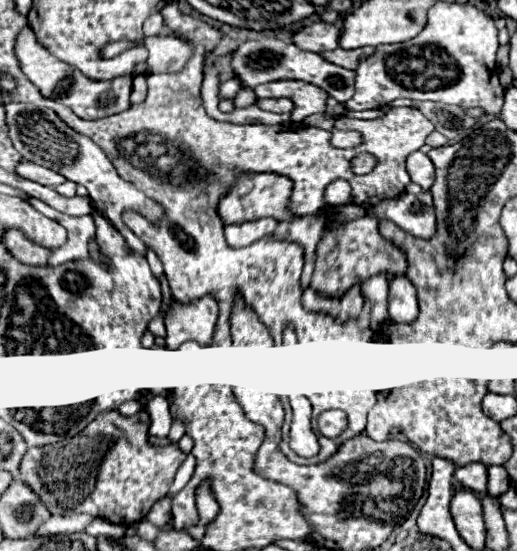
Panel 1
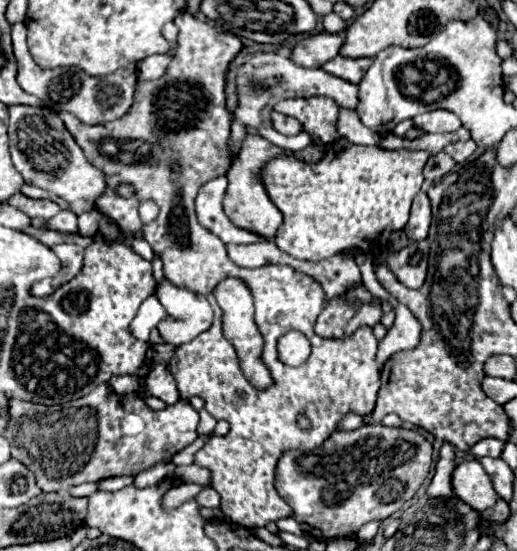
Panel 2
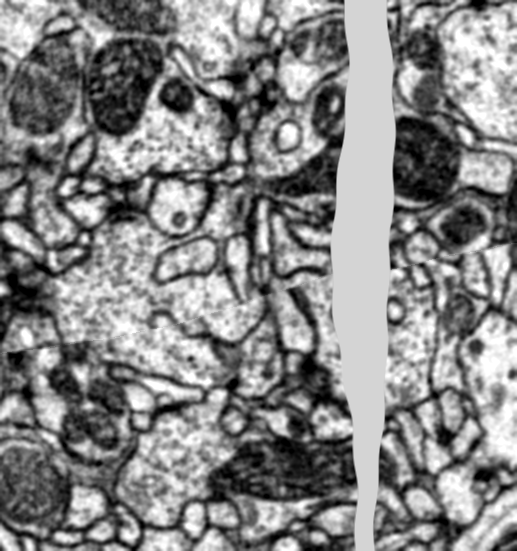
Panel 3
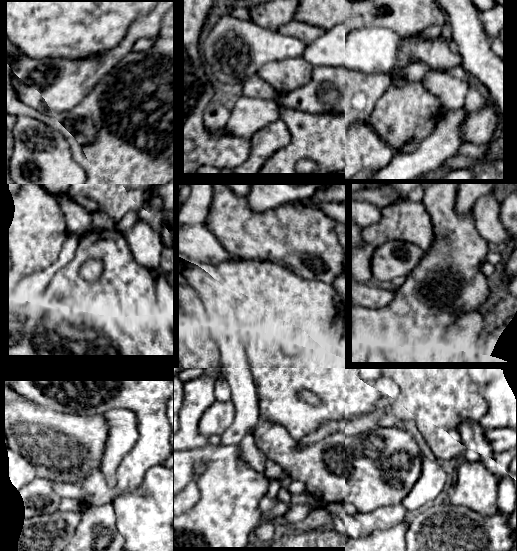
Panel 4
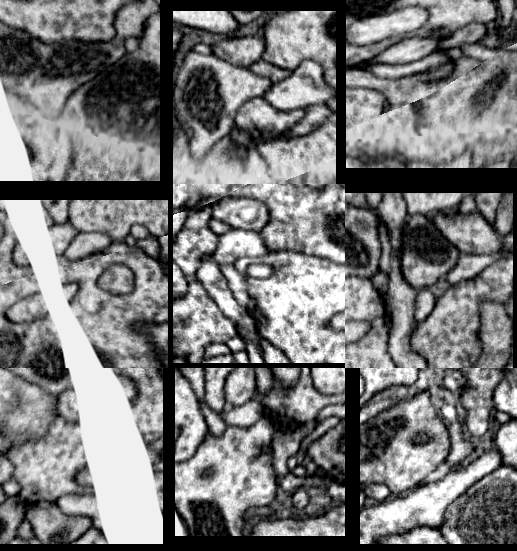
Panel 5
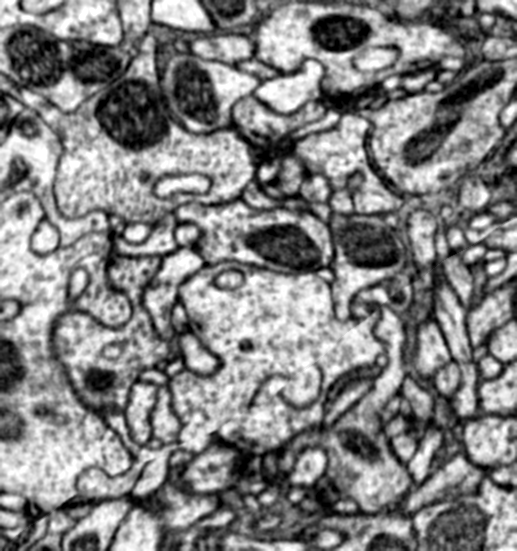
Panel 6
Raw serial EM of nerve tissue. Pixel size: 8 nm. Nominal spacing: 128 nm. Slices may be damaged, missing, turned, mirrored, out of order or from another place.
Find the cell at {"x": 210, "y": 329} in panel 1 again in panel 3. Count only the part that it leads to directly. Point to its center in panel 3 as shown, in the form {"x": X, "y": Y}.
{"x": 176, "y": 208}

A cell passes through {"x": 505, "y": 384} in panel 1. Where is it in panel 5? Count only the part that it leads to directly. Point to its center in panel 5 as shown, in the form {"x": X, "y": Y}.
{"x": 498, "y": 332}

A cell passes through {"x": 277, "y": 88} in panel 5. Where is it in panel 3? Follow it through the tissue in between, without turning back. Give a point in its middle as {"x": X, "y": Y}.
{"x": 497, "y": 363}

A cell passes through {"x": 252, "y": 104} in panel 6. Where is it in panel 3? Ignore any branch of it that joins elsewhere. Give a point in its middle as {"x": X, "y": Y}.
{"x": 474, "y": 278}

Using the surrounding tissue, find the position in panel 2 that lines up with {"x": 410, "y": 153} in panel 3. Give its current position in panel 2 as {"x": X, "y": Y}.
{"x": 161, "y": 116}

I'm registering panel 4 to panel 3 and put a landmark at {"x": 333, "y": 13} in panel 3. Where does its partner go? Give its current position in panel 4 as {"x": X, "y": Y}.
{"x": 15, "y": 138}

